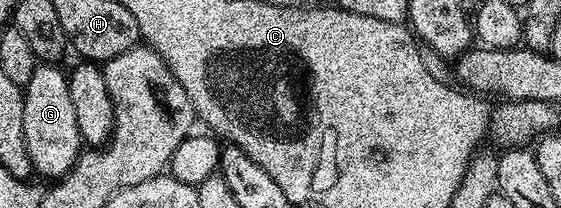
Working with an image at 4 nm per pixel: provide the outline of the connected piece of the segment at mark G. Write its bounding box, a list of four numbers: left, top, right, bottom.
[22,64,82,180]

